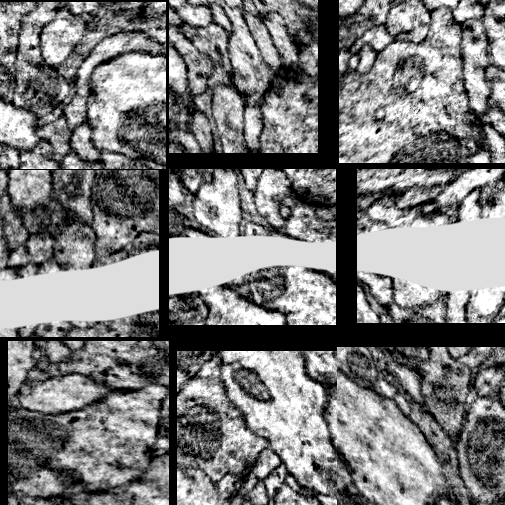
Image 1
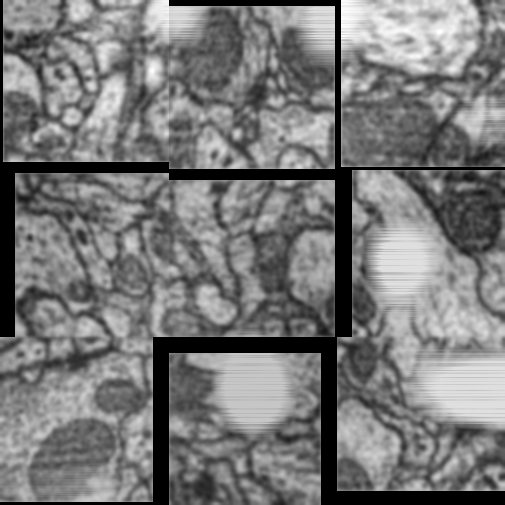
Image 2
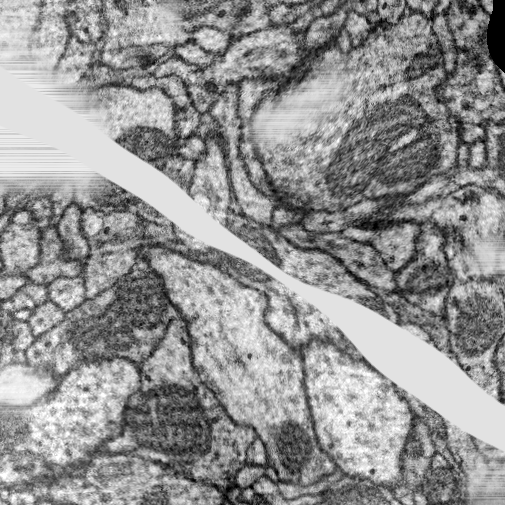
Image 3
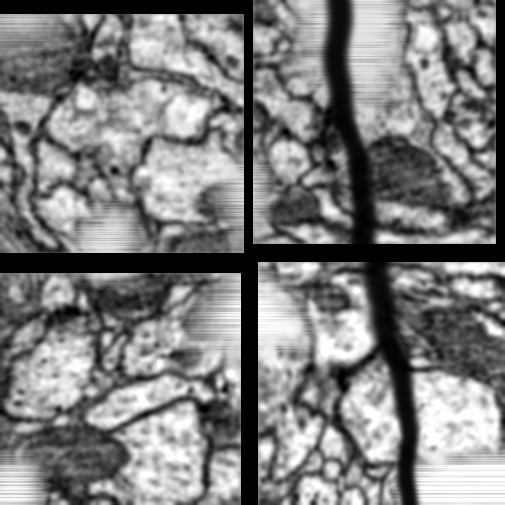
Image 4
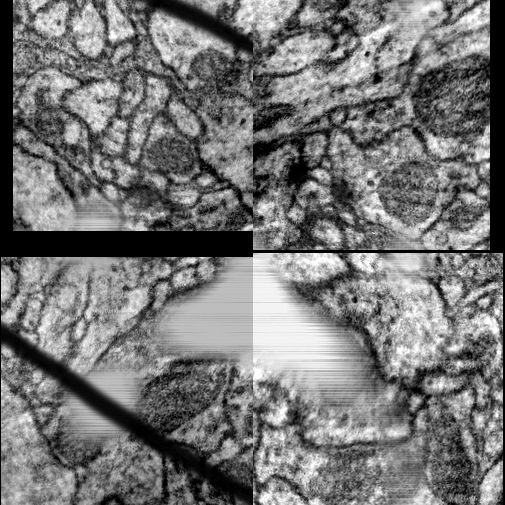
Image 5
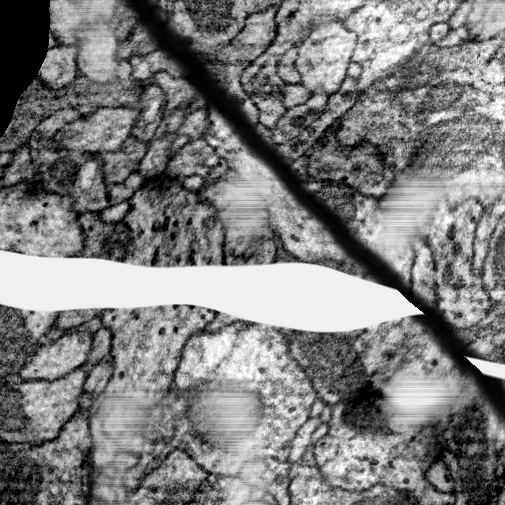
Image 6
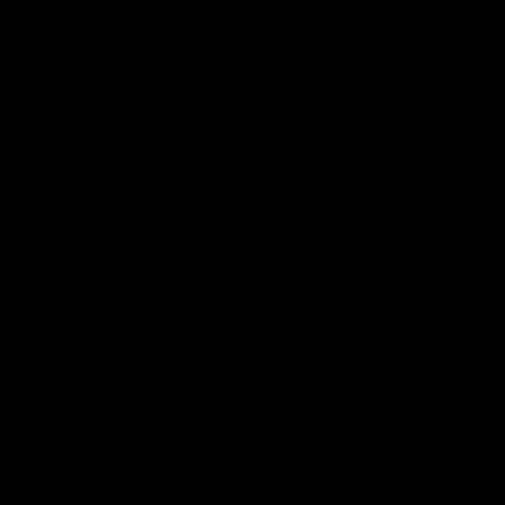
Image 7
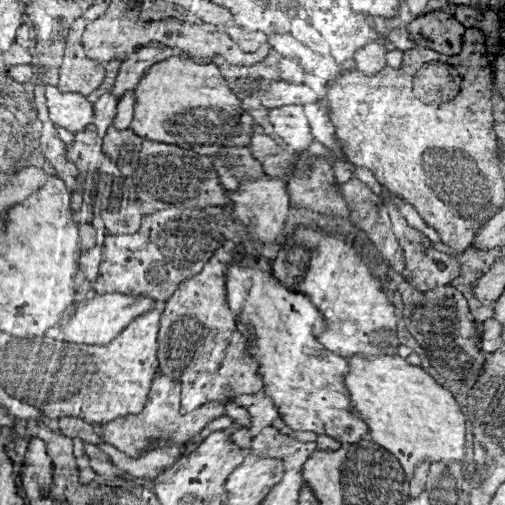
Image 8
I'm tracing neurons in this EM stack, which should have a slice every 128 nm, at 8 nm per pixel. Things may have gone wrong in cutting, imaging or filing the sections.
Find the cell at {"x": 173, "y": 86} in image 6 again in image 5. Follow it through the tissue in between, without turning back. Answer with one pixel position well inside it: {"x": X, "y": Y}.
{"x": 127, "y": 50}

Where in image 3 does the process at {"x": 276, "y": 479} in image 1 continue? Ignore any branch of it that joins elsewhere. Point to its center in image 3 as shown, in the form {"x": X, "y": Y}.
{"x": 248, "y": 477}

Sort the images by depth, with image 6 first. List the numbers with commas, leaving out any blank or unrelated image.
6, 5, 2, 3, 1, 8, 4

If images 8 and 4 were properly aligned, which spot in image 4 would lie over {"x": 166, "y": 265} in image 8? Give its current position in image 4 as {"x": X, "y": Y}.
{"x": 191, "y": 346}

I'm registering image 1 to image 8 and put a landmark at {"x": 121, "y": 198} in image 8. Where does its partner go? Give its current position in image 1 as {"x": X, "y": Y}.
{"x": 81, "y": 227}

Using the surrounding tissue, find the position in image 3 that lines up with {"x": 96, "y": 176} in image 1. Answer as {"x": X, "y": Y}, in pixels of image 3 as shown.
{"x": 91, "y": 231}

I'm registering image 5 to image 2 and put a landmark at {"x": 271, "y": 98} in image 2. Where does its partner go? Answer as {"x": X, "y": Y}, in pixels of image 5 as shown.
{"x": 279, "y": 407}

